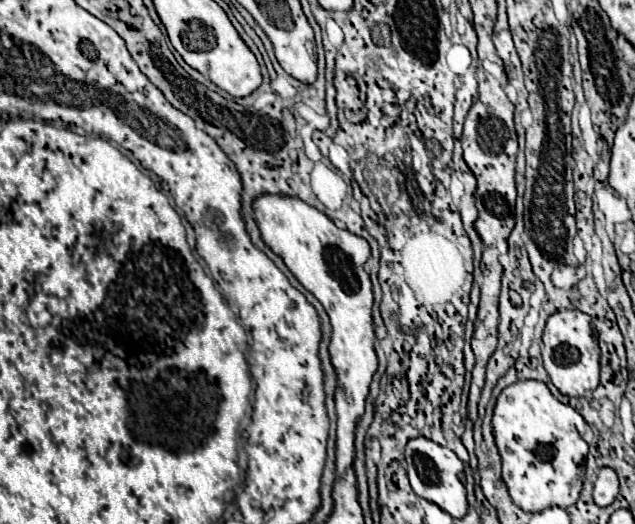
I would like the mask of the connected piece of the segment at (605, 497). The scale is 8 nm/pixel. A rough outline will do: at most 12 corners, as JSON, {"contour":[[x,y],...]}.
{"contour":[[602,468],[594,482],[594,502],[610,506],[618,496],[618,476]]}

